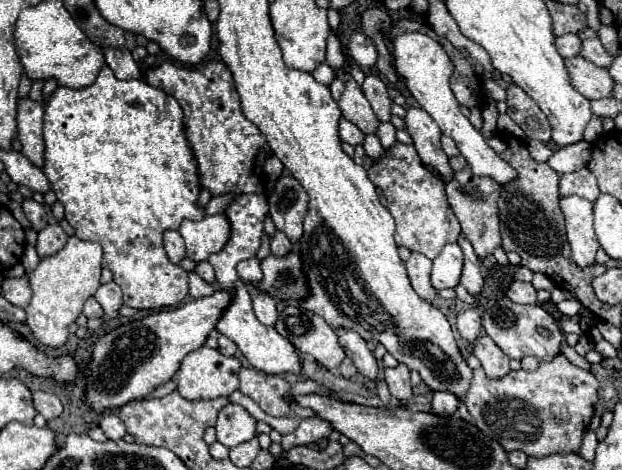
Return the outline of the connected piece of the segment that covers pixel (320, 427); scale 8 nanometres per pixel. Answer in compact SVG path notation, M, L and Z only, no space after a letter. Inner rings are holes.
M317 417L311 419L301 419L297 429L293 433L283 435L283 449L291 449L295 445L309 445L309 443L317 443L323 437L327 437L331 433L331 427L327 421L321 421Z

